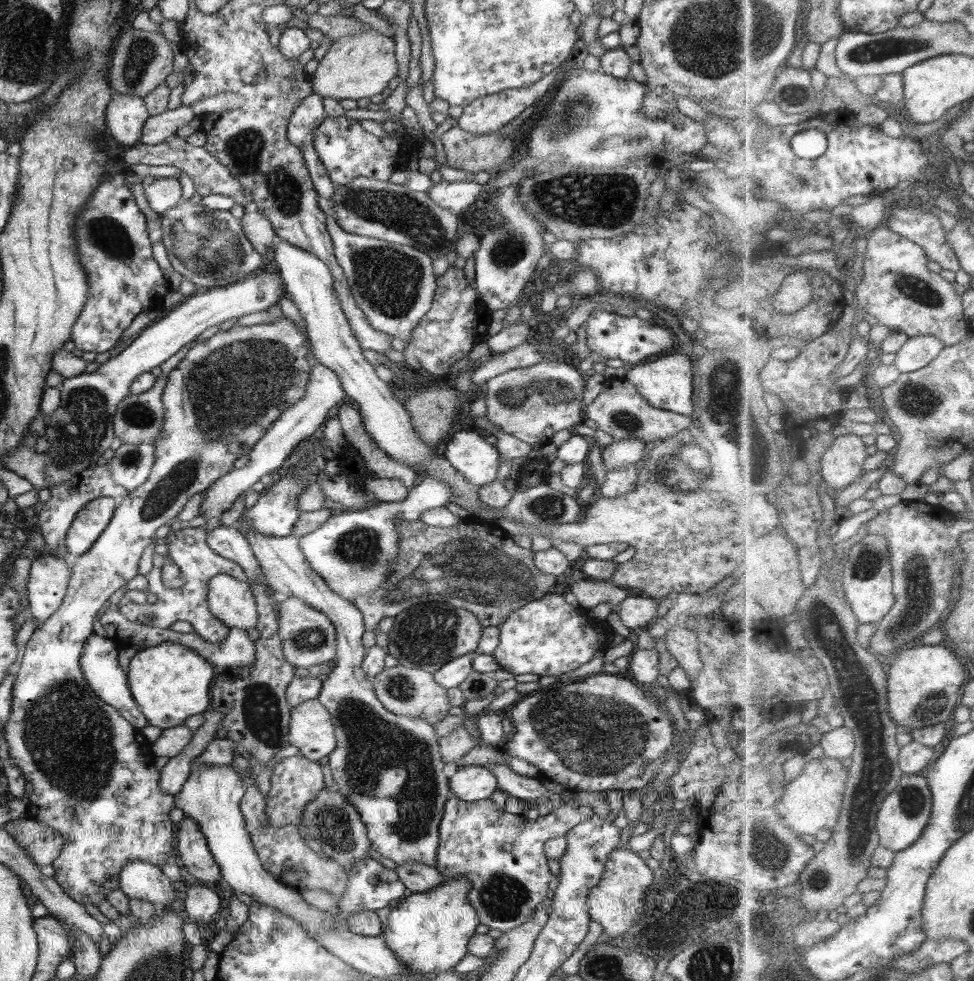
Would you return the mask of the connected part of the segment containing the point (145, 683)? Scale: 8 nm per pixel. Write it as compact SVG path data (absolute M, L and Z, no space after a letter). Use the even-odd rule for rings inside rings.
M164 642L137 652L129 664L128 686L132 698L150 725L172 728L182 725L188 716L203 714L211 706L210 687L217 668L196 651L176 642Z

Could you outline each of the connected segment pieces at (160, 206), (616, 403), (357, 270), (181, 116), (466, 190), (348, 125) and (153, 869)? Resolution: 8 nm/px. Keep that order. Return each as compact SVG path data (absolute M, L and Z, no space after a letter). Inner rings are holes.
M142 177L142 186L150 207L159 214L182 200L182 184L177 178Z
M616 377L605 378L603 388L596 399L588 406L584 406L583 419L585 418L594 420L598 424L598 429L610 434L614 441L638 438L645 444L648 442L656 444L656 442L677 435L678 432L696 424L692 417L650 405L646 399L642 398L632 383L625 378L617 379Z
M326 215L326 228L338 264L348 278L354 301L372 328L406 342L418 321L430 310L436 296L437 278L430 255L408 245L346 232L332 215Z
M186 106L174 110L166 109L160 114L150 115L142 127L140 143L153 145L164 142L178 130L189 126L194 118L192 109Z
M442 179L441 182L434 183L427 194L438 206L460 216L468 206L474 204L479 198L480 190L484 188L485 185L480 185L475 180L449 182Z
M344 114L334 117L327 115L318 129L314 129L314 149L335 185L344 185L359 176L388 181L399 170L401 163L406 162L405 153L410 150L407 145L403 153L392 156L384 148L382 138L367 132L359 120L347 118Z
M140 860L126 863L118 874L118 882L128 898L148 900L160 910L172 906L178 895L162 868Z

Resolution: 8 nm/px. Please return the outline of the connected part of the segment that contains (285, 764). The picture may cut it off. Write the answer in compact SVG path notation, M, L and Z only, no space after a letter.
M295 756L280 759L271 770L272 780L268 795L265 796L265 815L271 826L283 827L288 824L300 826L304 807L316 799L316 795L326 786L322 766L319 761L308 760L305 756Z

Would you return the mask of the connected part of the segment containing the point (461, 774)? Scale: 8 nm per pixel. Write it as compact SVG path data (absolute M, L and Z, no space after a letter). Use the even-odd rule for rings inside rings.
M474 765L460 767L449 779L449 785L455 796L466 802L489 799L499 789L496 776L486 766Z

